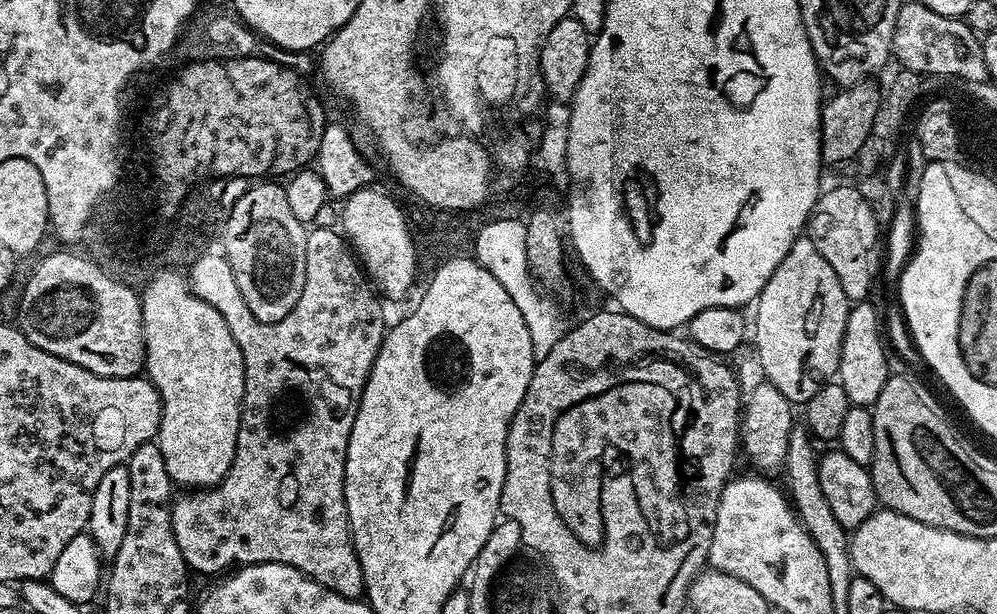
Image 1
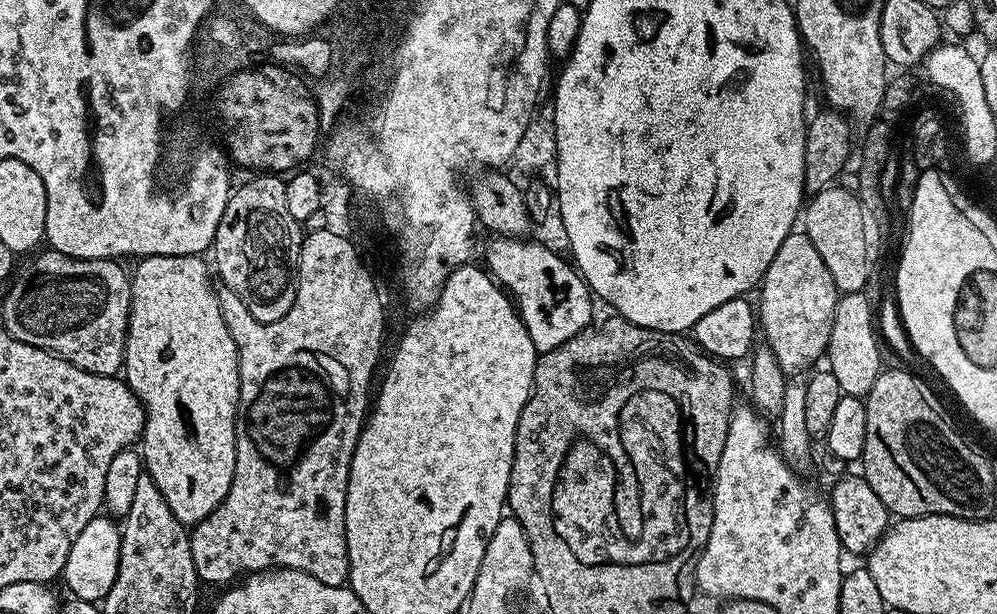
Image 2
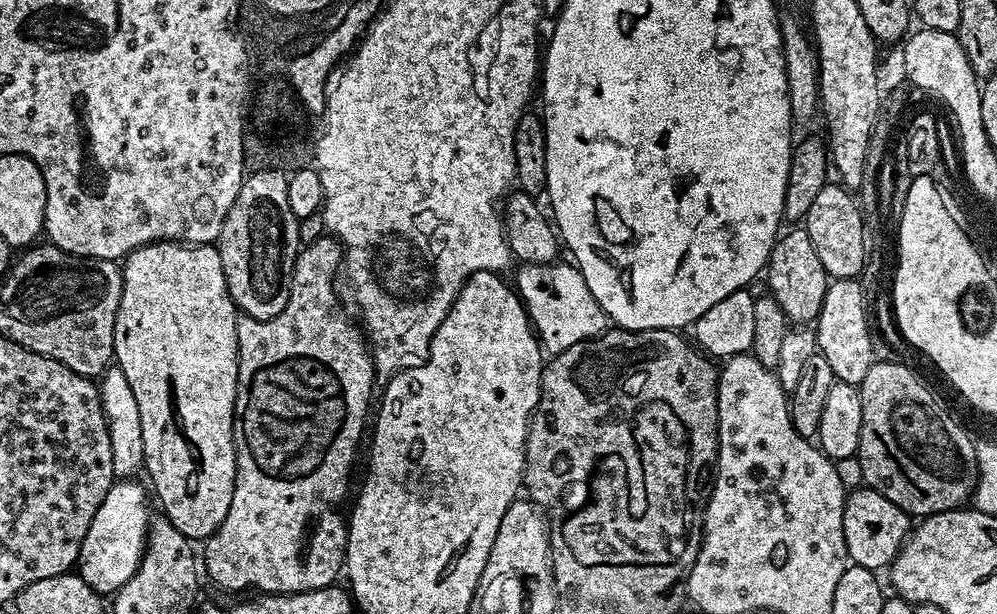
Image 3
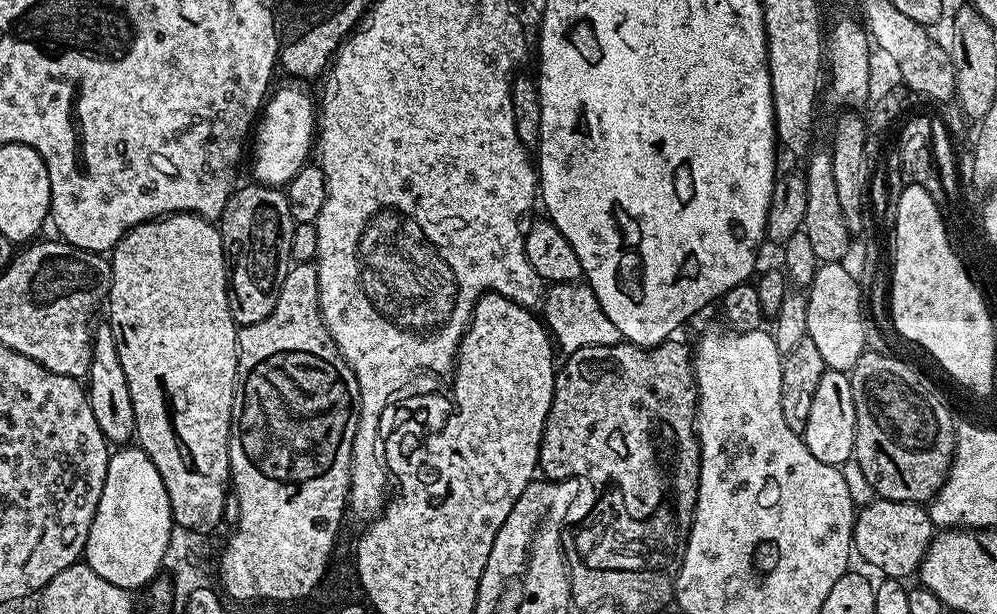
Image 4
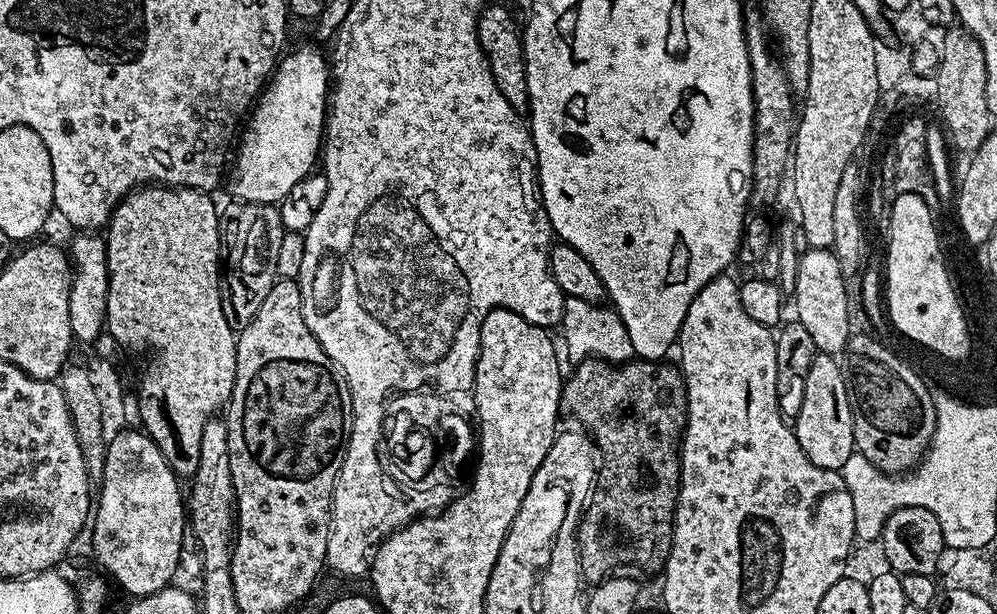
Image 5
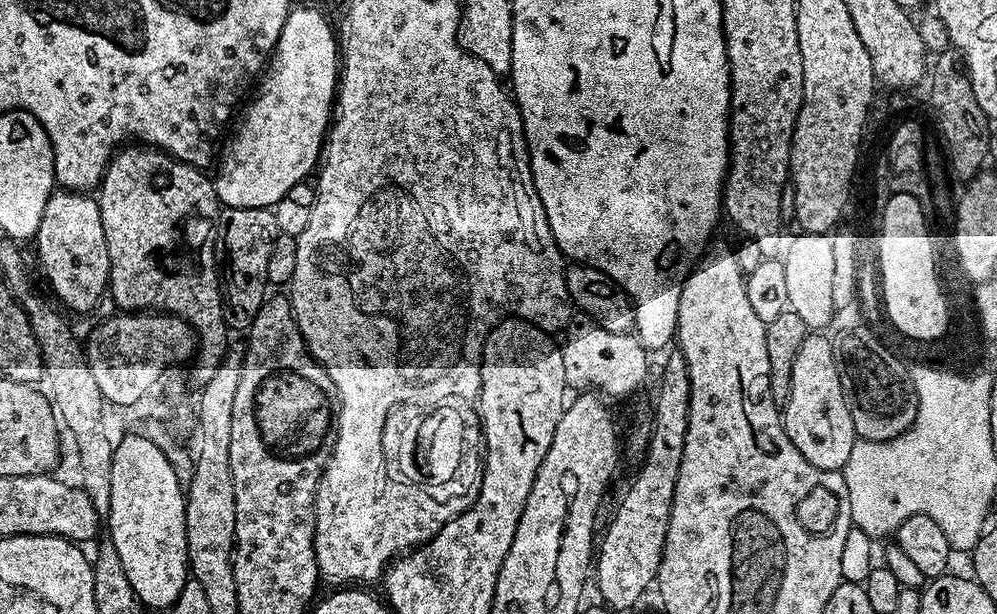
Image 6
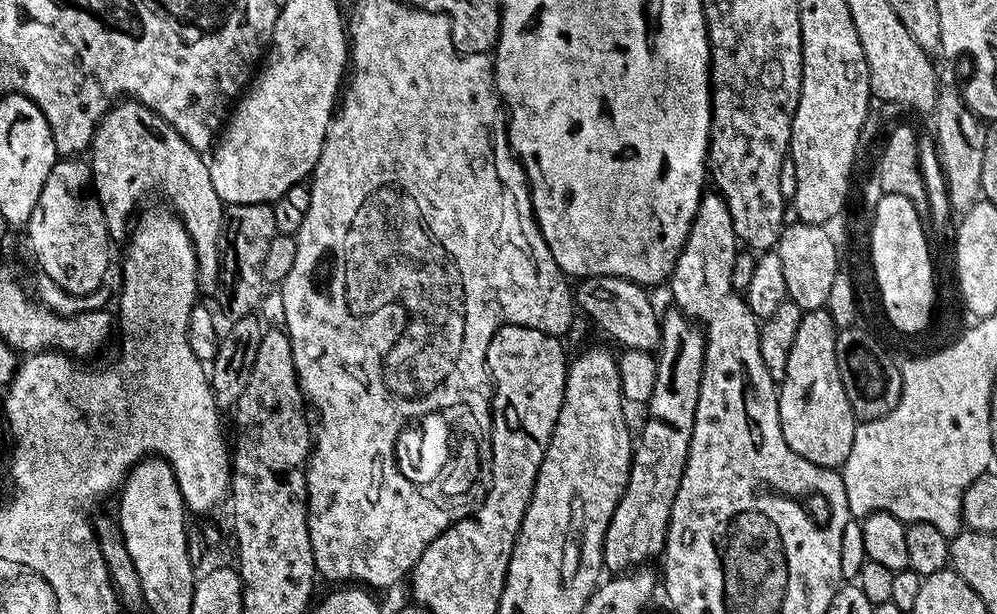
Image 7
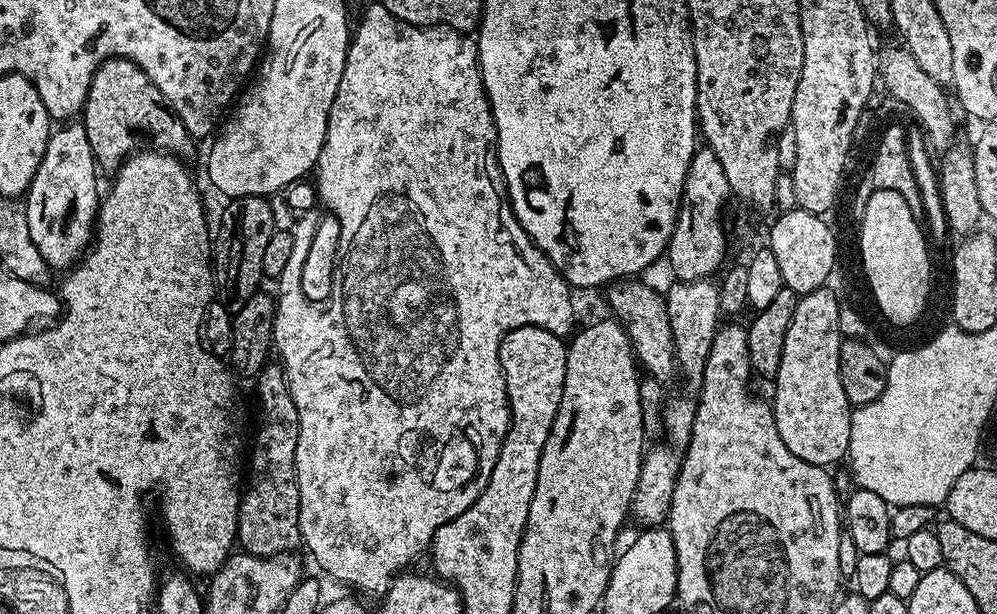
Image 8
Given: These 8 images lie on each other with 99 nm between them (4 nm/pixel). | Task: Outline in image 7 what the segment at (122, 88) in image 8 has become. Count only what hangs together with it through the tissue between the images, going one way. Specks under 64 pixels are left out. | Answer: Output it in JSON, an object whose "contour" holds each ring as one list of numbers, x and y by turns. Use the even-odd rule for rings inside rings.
{"contour":[[131,98,121,99,112,105,100,120,96,133,90,145,90,171,92,183,90,185,96,201,102,206,102,214,106,222,109,241,123,241,130,232,132,216,132,176,140,184,146,187,156,187,165,196,167,203,173,212,179,216,180,221,186,226,186,230,192,239,192,245,196,247,198,258,198,270,200,271,200,286,205,293,217,291,222,280,222,229,224,226,224,213,226,205,218,198,218,190,214,190,214,182,210,182,209,161,170,126,154,110,150,110,144,104,139,104]]}

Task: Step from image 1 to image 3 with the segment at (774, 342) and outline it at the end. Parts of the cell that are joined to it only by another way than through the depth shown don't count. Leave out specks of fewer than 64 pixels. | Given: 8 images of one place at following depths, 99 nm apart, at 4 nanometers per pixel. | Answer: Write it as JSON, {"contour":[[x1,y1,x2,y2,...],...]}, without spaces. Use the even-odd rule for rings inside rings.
{"contour":[[789,228,792,229,789,232,787,229,772,247,772,256,766,265,767,291,776,299,778,306,782,306,782,310,793,325,804,326,815,321,816,315,819,314,830,277,818,259,818,253,814,251,814,242,810,242,807,228]]}

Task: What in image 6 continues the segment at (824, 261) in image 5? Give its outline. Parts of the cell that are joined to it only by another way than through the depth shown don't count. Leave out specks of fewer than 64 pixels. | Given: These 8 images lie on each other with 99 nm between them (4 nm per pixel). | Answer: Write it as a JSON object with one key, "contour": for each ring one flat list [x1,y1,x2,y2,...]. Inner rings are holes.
{"contour":[[809,232,793,235,787,241,782,259,786,266,789,309,806,322,809,330,824,330,832,315,838,312,834,306,834,246,831,235]]}

